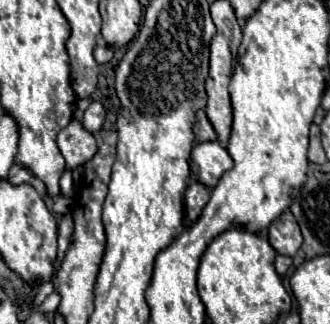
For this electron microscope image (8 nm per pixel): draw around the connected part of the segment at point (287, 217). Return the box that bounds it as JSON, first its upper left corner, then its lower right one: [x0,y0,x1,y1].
[268,212,302,256]

